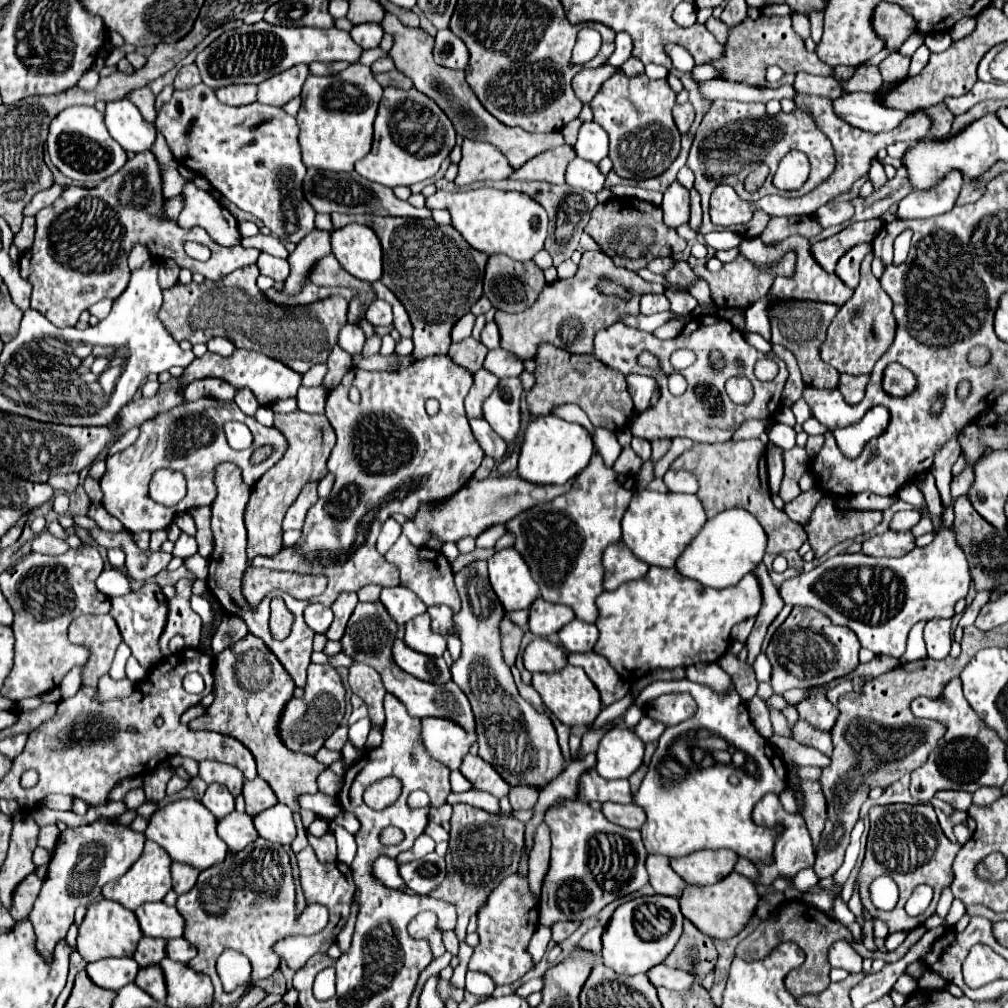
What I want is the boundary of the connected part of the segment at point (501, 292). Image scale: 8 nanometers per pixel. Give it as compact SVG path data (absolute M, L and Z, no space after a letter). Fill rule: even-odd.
M501 254L489 256L487 270L485 270L483 294L489 298L493 308L503 310L503 312L523 312L525 308L529 308L537 300L543 286L545 286L543 272L535 266L533 260L517 262L517 260L511 260L507 256L501 256Z

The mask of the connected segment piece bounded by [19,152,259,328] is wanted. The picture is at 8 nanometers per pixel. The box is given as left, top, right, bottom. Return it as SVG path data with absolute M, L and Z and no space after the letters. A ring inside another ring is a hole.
M151 152L135 154L119 172L115 172L115 176L109 176L97 188L65 188L53 206L47 206L37 214L33 248L23 252L19 258L21 278L33 286L31 308L43 314L57 328L75 326L79 314L91 304L103 298L115 300L127 288L127 254L137 242L149 248L155 262L171 258L181 268L199 272L207 280L221 280L233 270L257 262L257 250L247 250L243 246L223 248L209 240L203 228L179 228L177 222L161 216L163 204L161 172ZM187 240L205 244L211 250L211 258L207 262L189 258L183 250ZM87 286L93 286L93 290L85 292Z

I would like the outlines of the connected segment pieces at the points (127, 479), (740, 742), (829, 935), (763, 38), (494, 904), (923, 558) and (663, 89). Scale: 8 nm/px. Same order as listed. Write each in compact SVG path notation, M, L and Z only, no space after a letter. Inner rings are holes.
M201 398L201 400L197 400L197 402L183 402L181 406L171 408L171 410L167 410L167 412L163 412L163 414L159 414L159 416L147 420L147 424L141 424L141 426L139 426L139 432L141 432L141 434L139 434L139 438L137 438L135 444L131 444L129 448L125 448L125 450L119 452L119 454L113 454L113 456L107 458L107 472L105 472L105 476L101 478L103 508L105 508L111 516L115 516L117 520L121 520L121 524L125 526L125 530L129 530L131 534L141 532L141 530L153 532L153 530L167 528L167 526L173 522L173 518L177 516L179 506L181 506L181 512L191 510L191 508L199 508L199 506L211 506L213 500L215 500L215 496L217 496L217 488L215 488L213 478L215 478L215 468L217 468L219 464L223 464L223 462L233 462L233 464L237 464L237 466L241 468L243 482L245 482L247 486L253 486L255 480L259 480L259 476L263 476L263 472L267 472L267 468L273 468L273 466L283 458L283 452L287 450L287 440L283 440L283 434L277 432L275 426L265 428L265 426L261 426L255 418L245 416L245 414L237 408L235 402L219 402L219 400L213 400L213 398ZM229 420L243 422L243 424L251 430L251 434L253 434L253 444L251 444L247 450L233 450L233 448L227 444L227 438L225 438L225 432L223 432L223 424L227 424ZM265 444L269 444L269 446L275 448L273 456L271 456L267 462L259 464L259 466L251 466L249 458L251 458L253 450L259 448L259 446L265 446ZM159 468L169 468L169 470L181 472L181 474L185 476L185 480L187 480L187 496L179 502L179 506L169 508L169 506L157 504L157 502L153 502L153 500L149 498L149 482L151 482L153 472L159 470Z
M687 678L683 680L659 680L645 686L634 704L643 707L651 700L662 694L689 692L697 702L697 714L691 720L685 720L677 724L675 728L665 728L663 736L659 738L659 746L651 758L649 772L641 782L639 792L633 796L633 802L641 806L647 814L647 824L643 824L643 844L649 854L663 854L667 858L679 858L687 856L691 852L703 850L703 848L729 848L737 852L739 856L751 860L751 862L763 862L771 860L771 850L775 844L775 832L763 826L755 826L751 820L753 806L767 794L787 788L785 784L785 764L771 754L771 746L765 744L765 738L755 730L751 724L749 712L741 696L731 688L731 692L717 694L713 688L707 688L705 684L691 682ZM737 756L743 756L745 760L737 760ZM771 758L777 758L777 770L771 764Z
M791 900L791 902L783 902L781 908L779 908L779 914L777 914L777 920L767 920L763 924L759 924L755 928L755 932L751 932L739 946L737 946L737 956L747 960L747 962L753 962L753 960L759 960L759 958L765 958L773 952L775 946L779 946L781 942L795 942L803 952L805 952L805 962L803 966L795 968L789 972L789 976L785 978L785 986L787 990L793 994L793 996L805 996L805 994L817 994L817 992L823 992L823 988L829 986L829 960L827 960L827 950L833 942L837 940L849 940L853 944L853 948L861 954L861 956L867 956L867 958L879 958L879 952L869 952L865 946L857 944L851 936L851 932L843 926L843 924L837 924L833 922L829 916L825 916L823 912L803 904L801 900Z
M759 16L757 20L745 18L743 24L729 30L729 42L725 46L725 56L713 62L723 70L723 78L729 82L745 82L749 86L761 88L765 84L765 68L775 64L783 72L807 72L819 76L831 76L833 70L823 64L813 52L807 52L803 38L793 32L791 16Z
M513 874L505 878L487 898L487 904L479 908L477 912L477 932L479 932L479 944L473 950L473 956L469 960L469 970L483 972L491 976L495 986L513 984L521 976L525 976L531 968L531 956L527 954L529 940L533 932L537 930L539 920L539 908L537 900L529 890L527 876Z
M937 528L935 540L929 546L915 548L907 556L901 558L871 558L863 554L839 554L813 568L811 572L801 572L799 576L783 582L779 588L785 604L789 606L809 606L825 612L835 624L851 628L861 646L875 652L899 658L905 652L905 642L909 630L921 622L931 618L953 618L957 600L965 598L969 592L969 564L959 552L955 544L955 534L949 528Z
M619 68L609 80L603 82L597 96L591 100L593 120L609 134L609 158L613 170L621 178L645 180L663 174L681 150L681 134L675 128L671 108L675 104L675 92L669 82L651 80L645 74L625 76Z

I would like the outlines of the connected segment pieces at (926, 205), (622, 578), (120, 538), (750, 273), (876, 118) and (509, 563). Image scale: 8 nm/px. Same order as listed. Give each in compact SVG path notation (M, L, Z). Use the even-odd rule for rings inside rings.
M951 172L937 190L915 192L899 202L899 218L931 218L953 208L963 186L963 176Z
M615 542L607 546L607 550L603 552L603 568L605 568L603 588L615 590L619 588L619 584L643 578L649 570L649 564L635 558L623 542Z
M125 530L119 532L119 534L105 532L105 534L101 534L101 538L107 540L105 544L123 544L123 550L127 554L125 570L127 570L127 576L131 580L149 580L149 578L153 578L163 568L167 568L169 560L173 558L171 554L165 554L165 552L149 552L149 550L145 552L145 550L137 548L131 534L125 532Z
M791 250L783 254L783 258L779 260L779 264L775 264L775 268L765 268L765 270L755 268L755 264L751 264L751 260L747 260L739 254L733 262L725 264L721 268L721 272L717 272L717 276L707 276L707 280L709 280L709 286L711 286L711 298L715 300L717 306L725 304L725 308L749 308L759 298L767 296L767 292L771 288L771 280L777 274L791 276L793 272L795 272L795 254Z
M857 92L857 94L843 94L841 98L833 100L835 114L849 122L851 126L863 132L885 132L895 128L907 112L903 110L887 110L879 104L877 94Z
M505 548L489 558L489 580L505 614L529 608L539 596L539 586L515 548Z

